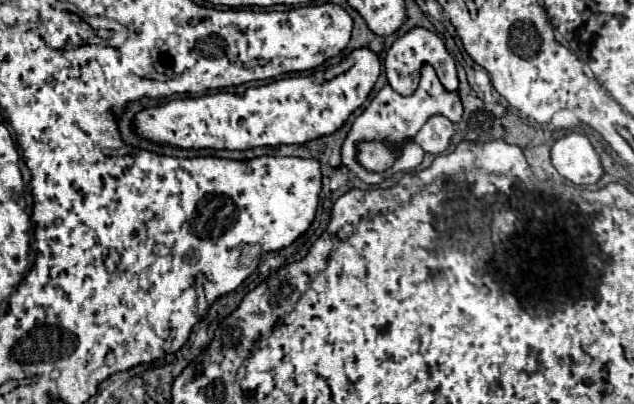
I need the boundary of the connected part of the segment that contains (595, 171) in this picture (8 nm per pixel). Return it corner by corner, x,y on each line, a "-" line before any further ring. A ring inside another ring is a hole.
568,134
556,140
550,154
558,174
576,186
594,184
604,174
598,154
582,134

